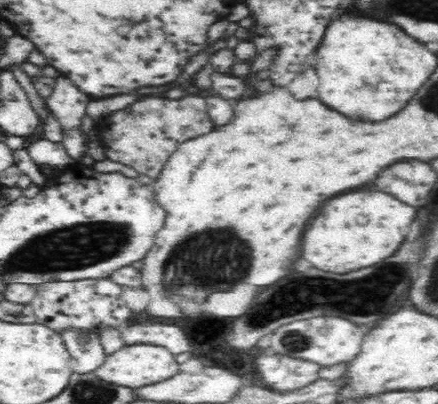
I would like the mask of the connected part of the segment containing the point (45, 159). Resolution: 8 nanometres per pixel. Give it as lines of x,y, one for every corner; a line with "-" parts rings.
38,139
29,141
24,149
39,170
40,168
51,168
60,171
74,163
72,157
67,155
62,143

